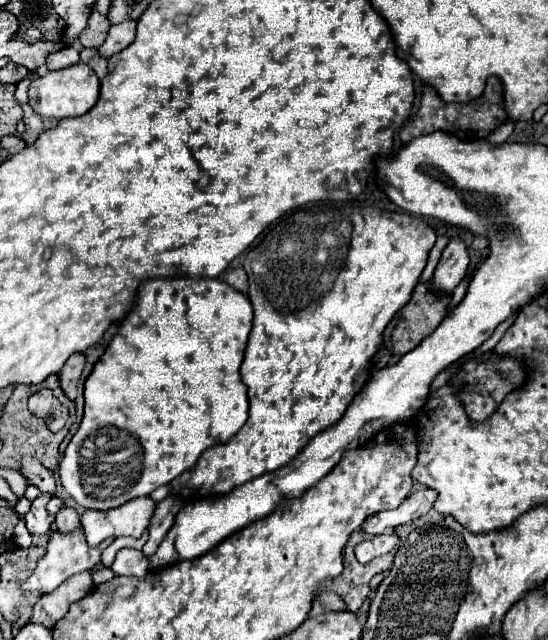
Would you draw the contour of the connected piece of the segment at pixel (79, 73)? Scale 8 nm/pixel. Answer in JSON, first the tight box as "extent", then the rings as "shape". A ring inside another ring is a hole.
{"extent":[29,63,99,119],"shape":[[[77,63],[73,67],[61,69],[61,71],[49,71],[45,77],[39,77],[29,87],[29,103],[35,113],[41,117],[53,117],[53,119],[65,119],[65,117],[79,117],[87,111],[91,111],[99,99],[99,79],[95,71],[85,65]]]}

